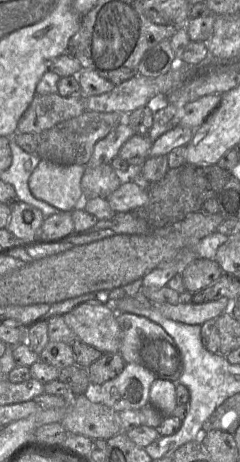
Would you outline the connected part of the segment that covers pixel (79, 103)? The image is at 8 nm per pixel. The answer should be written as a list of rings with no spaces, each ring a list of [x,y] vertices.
[[[58,93],[35,94],[29,107],[19,119],[17,132],[41,134],[85,111],[84,98],[79,94],[69,97],[63,97]]]

